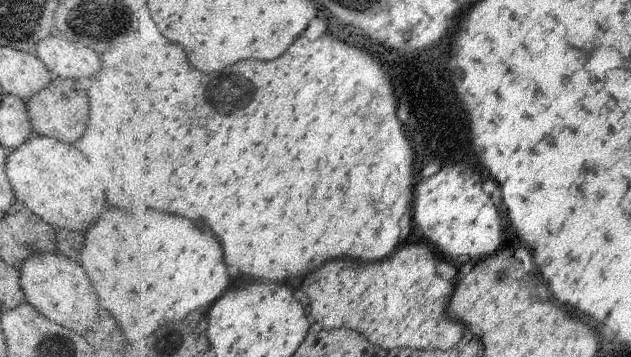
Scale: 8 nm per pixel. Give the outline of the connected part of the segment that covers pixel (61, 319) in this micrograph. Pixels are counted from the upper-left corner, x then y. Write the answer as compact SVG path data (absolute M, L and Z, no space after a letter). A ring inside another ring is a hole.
M34 253L24 260L19 270L25 302L36 307L44 317L81 336L96 325L98 295L78 261L55 253Z

